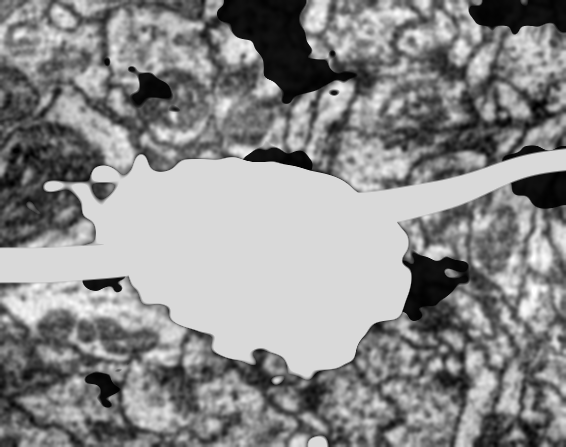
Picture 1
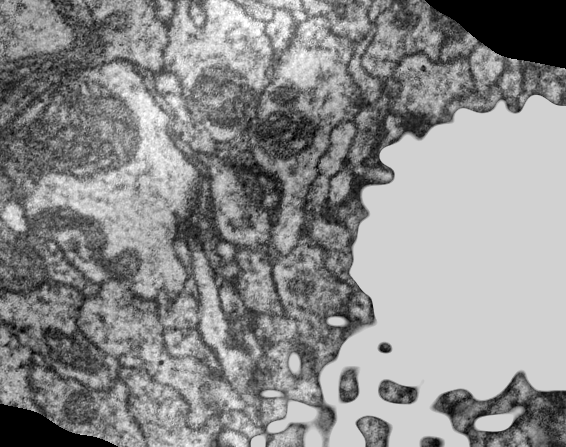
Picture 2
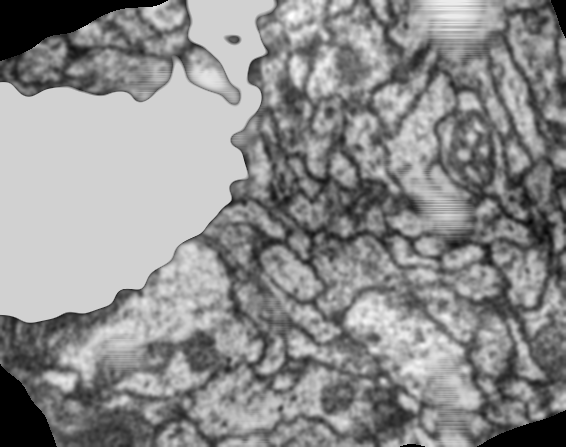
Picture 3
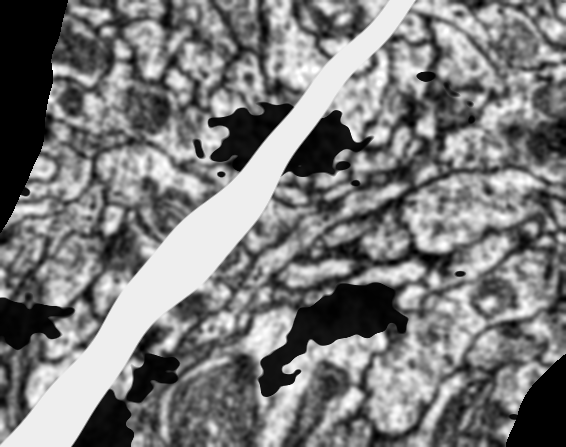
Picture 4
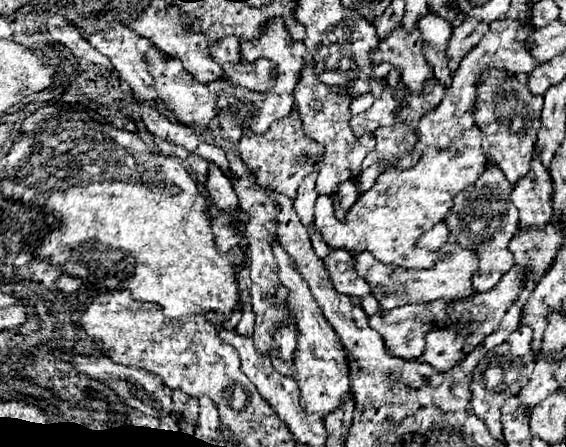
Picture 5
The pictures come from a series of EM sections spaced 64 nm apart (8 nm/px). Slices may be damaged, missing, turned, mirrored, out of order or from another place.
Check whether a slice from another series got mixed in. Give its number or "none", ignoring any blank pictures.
none

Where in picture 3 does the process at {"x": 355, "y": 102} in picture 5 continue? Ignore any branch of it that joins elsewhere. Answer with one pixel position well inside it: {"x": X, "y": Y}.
{"x": 298, "y": 67}

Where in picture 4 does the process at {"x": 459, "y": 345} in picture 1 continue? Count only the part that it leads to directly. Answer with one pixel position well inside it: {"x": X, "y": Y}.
{"x": 428, "y": 126}

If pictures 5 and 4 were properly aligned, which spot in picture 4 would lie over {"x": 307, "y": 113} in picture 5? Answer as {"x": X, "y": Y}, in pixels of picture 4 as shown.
{"x": 190, "y": 153}

